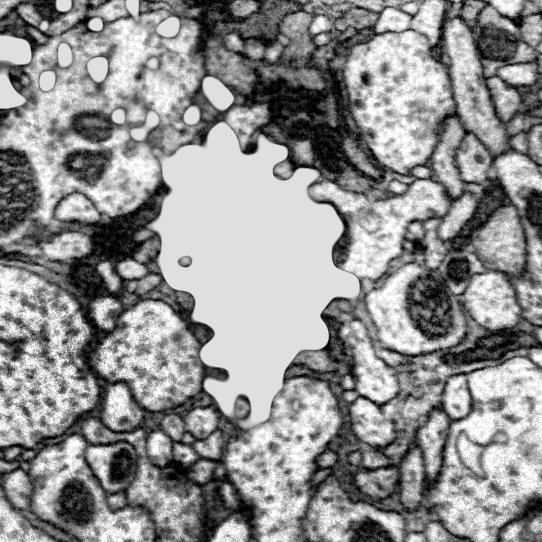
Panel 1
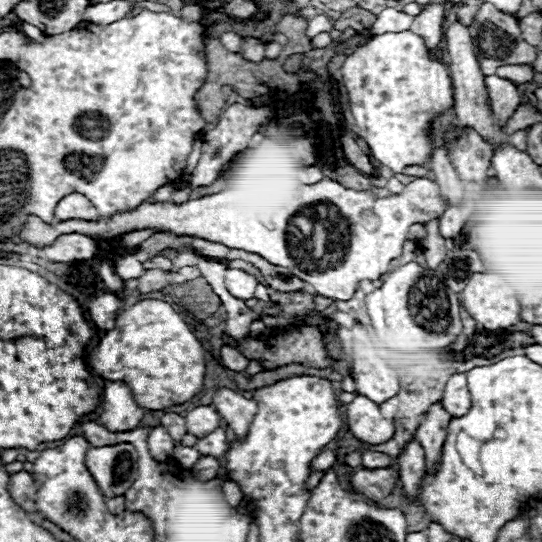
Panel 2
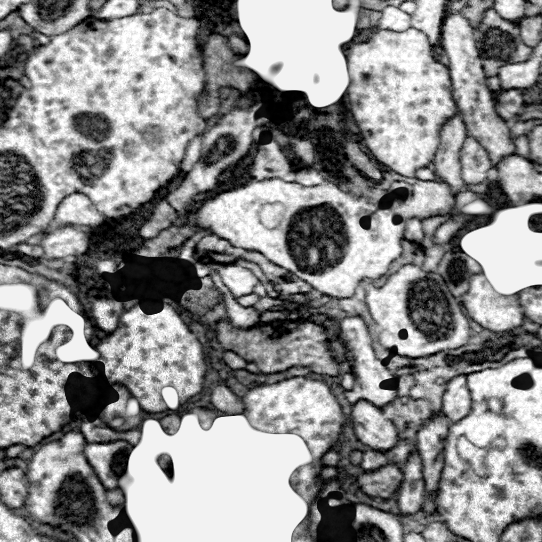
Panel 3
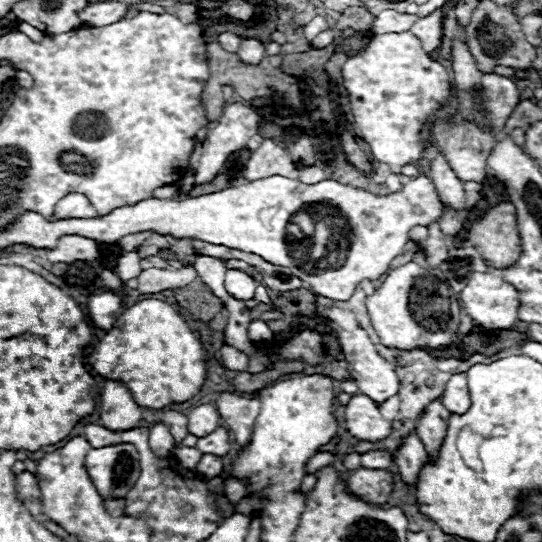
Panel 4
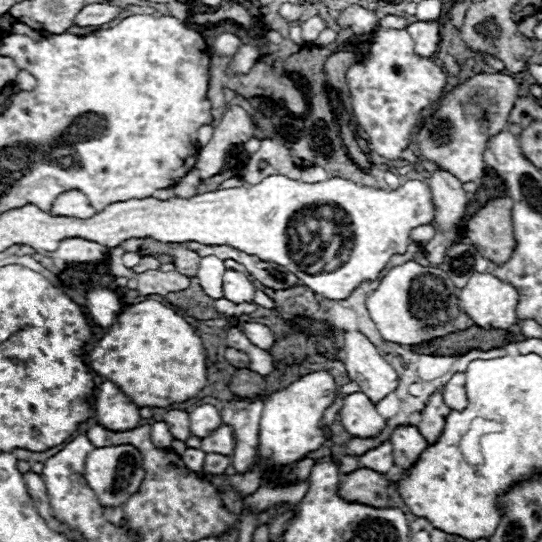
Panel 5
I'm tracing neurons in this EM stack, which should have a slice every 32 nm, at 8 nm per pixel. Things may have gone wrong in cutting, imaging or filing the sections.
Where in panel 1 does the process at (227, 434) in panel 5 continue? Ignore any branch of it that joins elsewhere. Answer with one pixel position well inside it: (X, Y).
(212, 448)

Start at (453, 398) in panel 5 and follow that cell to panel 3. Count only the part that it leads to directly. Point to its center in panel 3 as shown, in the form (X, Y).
(457, 402)

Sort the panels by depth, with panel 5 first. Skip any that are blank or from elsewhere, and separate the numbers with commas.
5, 4, 2, 1, 3

